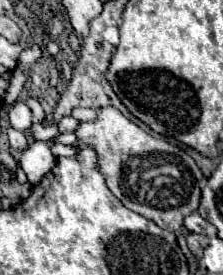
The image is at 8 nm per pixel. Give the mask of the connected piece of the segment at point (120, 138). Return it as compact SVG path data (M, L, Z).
M101 108L97 120L83 122L77 128L77 142L89 144L97 150L99 168L109 190L129 210L153 220L157 226L177 234L183 226L183 218L199 208L205 176L195 160L183 148L153 138L117 108Z

